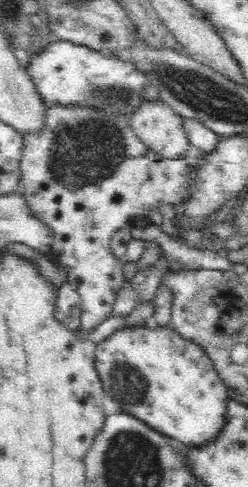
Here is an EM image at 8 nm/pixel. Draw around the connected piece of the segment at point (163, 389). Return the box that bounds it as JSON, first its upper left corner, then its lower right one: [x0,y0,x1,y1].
[94,322,227,446]

